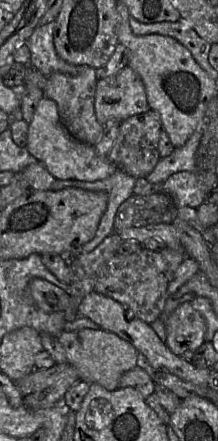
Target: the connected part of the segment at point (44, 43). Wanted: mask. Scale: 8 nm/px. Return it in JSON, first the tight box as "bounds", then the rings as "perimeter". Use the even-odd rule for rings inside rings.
{"bounds":[26,21,88,76],"perimeter":[[[55,21],[44,25],[38,25],[32,35],[26,41],[31,52],[30,65],[41,72],[44,76],[60,72],[70,75],[77,75],[88,65],[72,65],[62,60],[54,46]]]}

